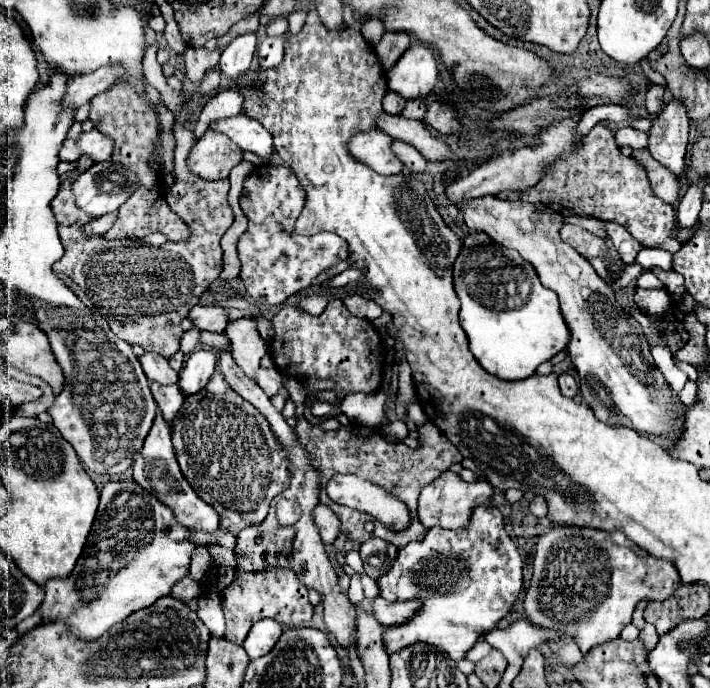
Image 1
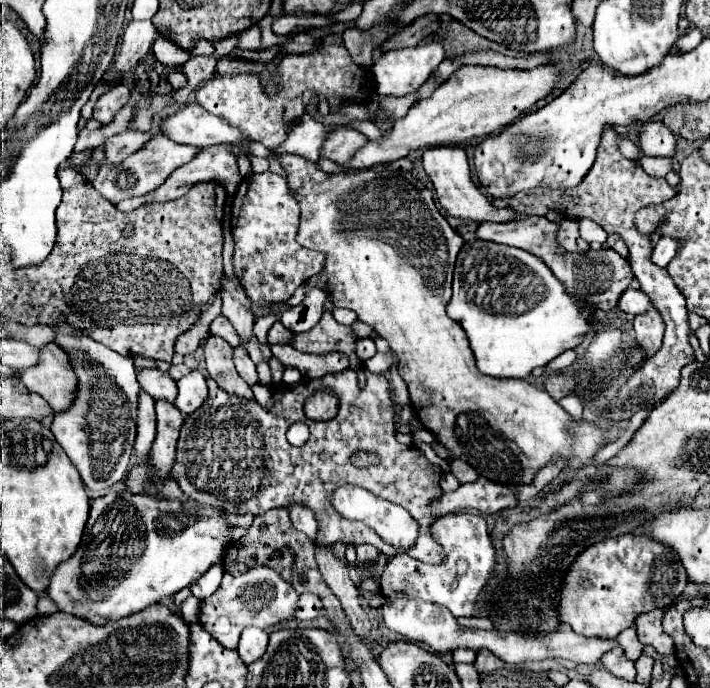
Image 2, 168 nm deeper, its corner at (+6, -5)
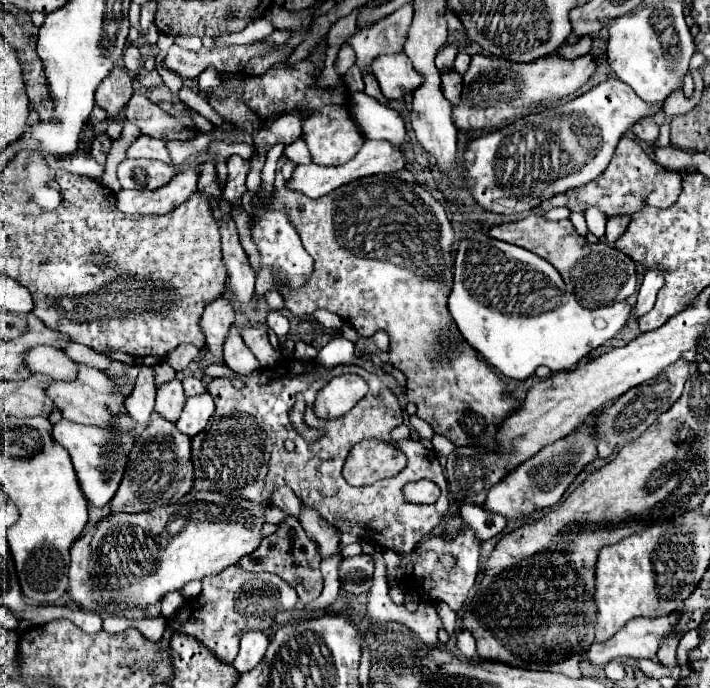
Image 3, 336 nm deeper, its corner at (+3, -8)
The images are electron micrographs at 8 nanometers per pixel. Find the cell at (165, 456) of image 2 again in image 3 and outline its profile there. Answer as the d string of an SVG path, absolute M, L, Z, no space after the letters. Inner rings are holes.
M152 414L150 424L136 438L132 454L128 454L128 466L116 496L110 502L110 512L140 512L156 510L156 506L170 506L192 490L194 474L190 460L190 438L180 434L176 426L164 420L160 414Z

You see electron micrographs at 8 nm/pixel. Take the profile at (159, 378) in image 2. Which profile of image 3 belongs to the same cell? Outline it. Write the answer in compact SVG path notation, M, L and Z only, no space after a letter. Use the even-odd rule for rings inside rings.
M172 380L158 388L154 412L158 412L162 418L168 418L170 422L176 422L184 410L184 402L186 402L186 396L184 396L182 384L178 380Z

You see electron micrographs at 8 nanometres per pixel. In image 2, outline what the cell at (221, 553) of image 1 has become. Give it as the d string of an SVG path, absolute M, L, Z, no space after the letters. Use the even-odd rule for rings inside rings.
M109 491L91 501L91 513L83 531L81 545L75 555L63 561L51 575L47 597L59 611L81 617L93 625L107 625L133 615L163 597L171 597L183 587L197 581L211 565L223 561L229 547L229 527L225 513L213 507L201 507L195 501L185 505L179 501L153 499L149 495L133 495L131 491Z

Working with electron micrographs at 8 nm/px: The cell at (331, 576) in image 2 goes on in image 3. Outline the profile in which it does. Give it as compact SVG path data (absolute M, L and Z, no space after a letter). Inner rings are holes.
M304 506L304 510L300 512L300 524L306 530L308 538L312 538L318 544L318 550L322 556L330 556L338 550L340 546L340 532L332 530L328 526L328 522L324 522L324 518L320 518L320 514L308 506Z

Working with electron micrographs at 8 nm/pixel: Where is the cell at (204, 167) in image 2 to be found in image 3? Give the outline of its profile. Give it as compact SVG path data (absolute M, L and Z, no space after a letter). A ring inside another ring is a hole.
M194 170L180 172L168 186L160 190L120 190L118 192L118 208L128 214L128 210L138 210L138 214L166 214L180 206L184 200L196 192L198 174Z

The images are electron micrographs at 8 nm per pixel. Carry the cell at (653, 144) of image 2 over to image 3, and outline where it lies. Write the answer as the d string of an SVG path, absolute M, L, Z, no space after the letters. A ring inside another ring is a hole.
M650 116L638 120L636 124L632 124L630 132L632 132L638 140L642 140L642 142L646 142L646 144L652 144L652 142L658 140L658 124L656 124Z

